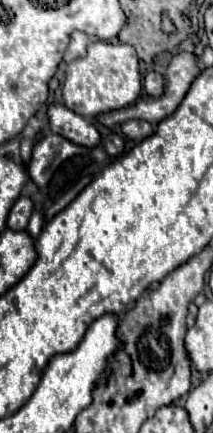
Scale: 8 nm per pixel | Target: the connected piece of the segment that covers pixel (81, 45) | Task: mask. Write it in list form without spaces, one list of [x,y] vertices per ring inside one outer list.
[[[74,31],[74,33],[72,33],[72,39],[70,39],[70,45],[68,45],[66,51],[64,51],[64,63],[72,63],[74,59],[86,55],[88,43],[90,43],[90,39],[88,39],[86,33]]]

